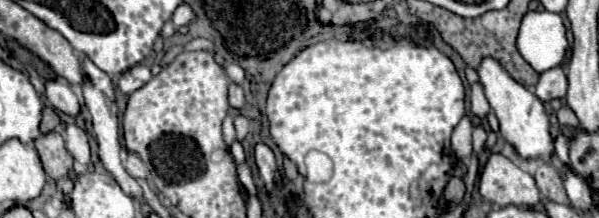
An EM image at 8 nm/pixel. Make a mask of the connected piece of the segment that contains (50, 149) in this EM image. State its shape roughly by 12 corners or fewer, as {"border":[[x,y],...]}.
{"border":[[57,131],[35,139],[45,173],[53,181],[67,177],[73,157]]}

